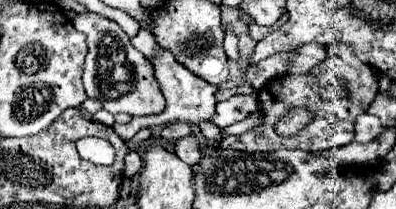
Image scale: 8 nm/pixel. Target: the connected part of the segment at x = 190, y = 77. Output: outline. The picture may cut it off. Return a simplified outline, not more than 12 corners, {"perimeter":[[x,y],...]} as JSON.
{"perimeter":[[167,48],[151,58],[167,108],[113,130],[127,142],[141,128],[201,124],[215,116],[215,86]]}

